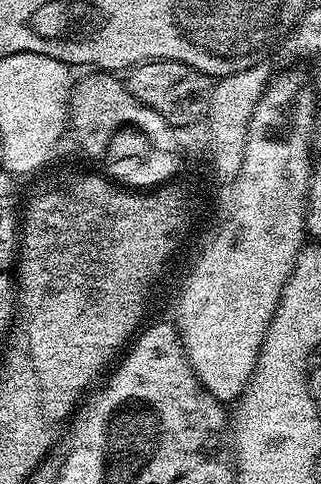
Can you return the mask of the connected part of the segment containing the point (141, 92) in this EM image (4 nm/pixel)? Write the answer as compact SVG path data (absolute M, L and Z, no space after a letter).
M149 59L146 63L136 64L128 75L129 92L143 105L155 109L155 113L159 113L159 117L166 119L173 128L202 122L208 109L210 76L195 70L191 65L183 65L170 59Z

